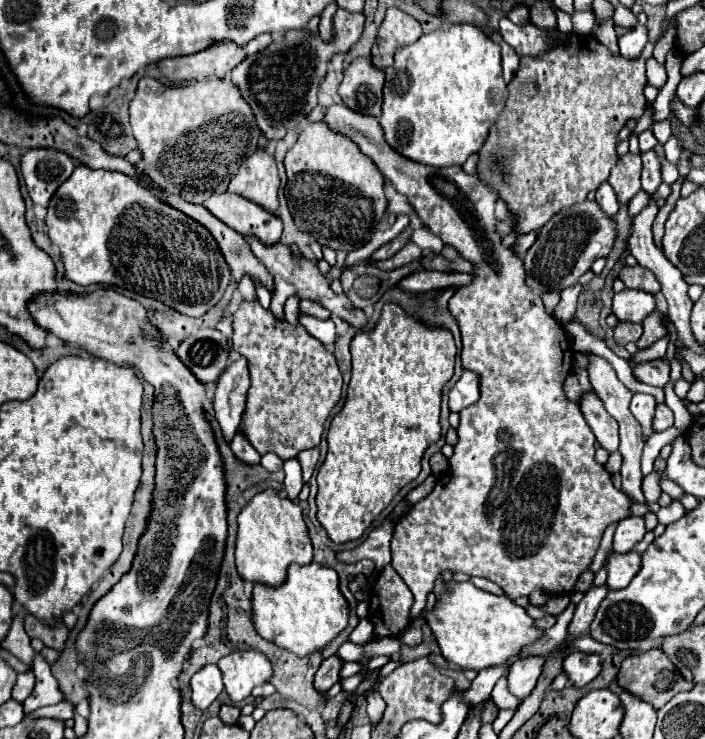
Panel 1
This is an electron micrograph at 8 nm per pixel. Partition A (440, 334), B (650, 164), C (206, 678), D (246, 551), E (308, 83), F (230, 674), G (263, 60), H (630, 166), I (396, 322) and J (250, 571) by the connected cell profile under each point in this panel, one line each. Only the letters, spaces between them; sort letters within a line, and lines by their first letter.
A I
B
C
D J
E G
F
H

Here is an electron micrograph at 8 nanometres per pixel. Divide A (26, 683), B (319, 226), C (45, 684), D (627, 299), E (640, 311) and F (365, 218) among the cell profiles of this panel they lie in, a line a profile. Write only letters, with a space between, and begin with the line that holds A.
A
B F
C
D E

